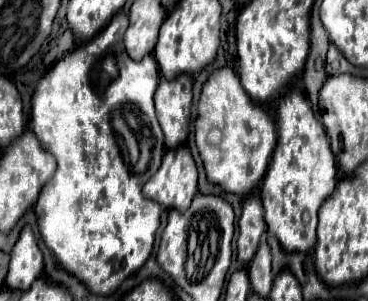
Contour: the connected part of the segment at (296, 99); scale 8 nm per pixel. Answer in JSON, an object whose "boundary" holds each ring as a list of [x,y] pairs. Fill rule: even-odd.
{"boundary":[[[291,89],[279,101],[277,127],[279,143],[263,177],[261,189],[267,233],[275,235],[285,251],[307,251],[315,245],[317,211],[323,199],[327,199],[337,185],[335,153],[331,151],[325,127],[319,123],[309,99],[299,89]],[[303,211],[309,213],[309,223],[303,223]]]}

